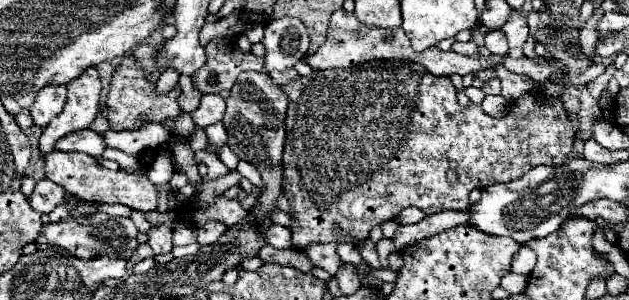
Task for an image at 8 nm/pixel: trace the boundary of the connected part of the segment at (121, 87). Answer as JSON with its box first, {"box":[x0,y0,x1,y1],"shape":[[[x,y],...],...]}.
{"box":[107,57,181,131],"shape":[[[125,57],[123,63],[113,73],[111,91],[109,91],[109,97],[107,97],[107,107],[109,107],[107,119],[111,123],[111,129],[115,129],[115,131],[137,129],[139,125],[135,123],[135,119],[139,115],[147,115],[147,121],[155,121],[155,123],[161,123],[161,121],[165,121],[169,117],[179,115],[181,109],[177,105],[177,95],[179,95],[177,87],[169,95],[157,95],[155,85],[145,79],[143,67],[139,63],[135,63],[131,57]]]}

